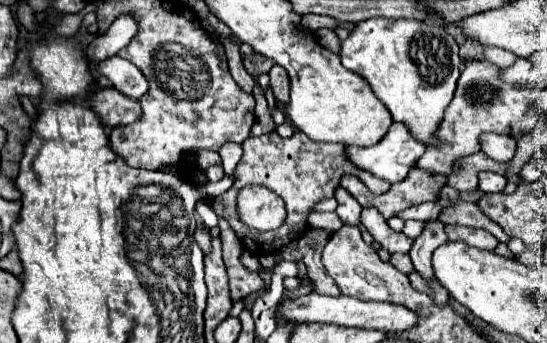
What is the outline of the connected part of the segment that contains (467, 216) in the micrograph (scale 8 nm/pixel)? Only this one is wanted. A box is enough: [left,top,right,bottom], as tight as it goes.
[438,202,510,244]

